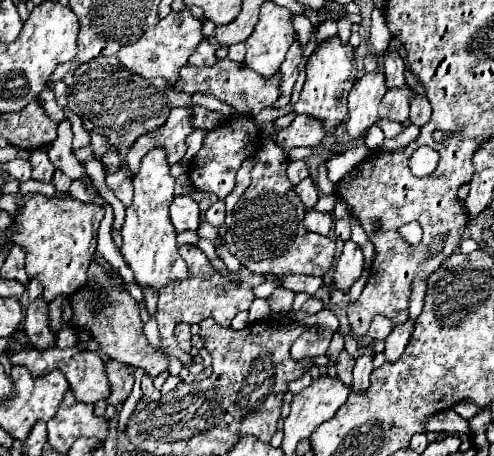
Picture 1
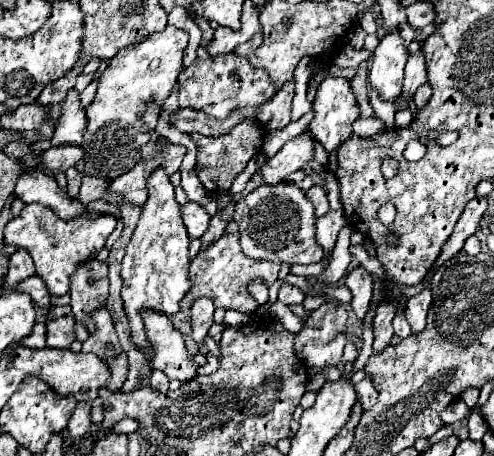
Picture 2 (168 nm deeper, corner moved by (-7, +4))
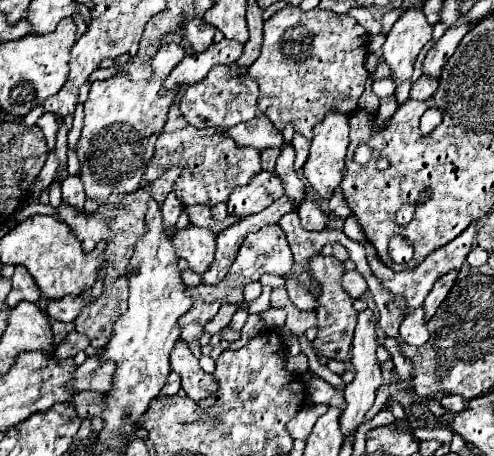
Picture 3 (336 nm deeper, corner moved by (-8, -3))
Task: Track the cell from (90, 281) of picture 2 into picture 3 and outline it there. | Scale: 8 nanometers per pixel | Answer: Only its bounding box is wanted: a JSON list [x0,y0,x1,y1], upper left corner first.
[56,167,180,349]

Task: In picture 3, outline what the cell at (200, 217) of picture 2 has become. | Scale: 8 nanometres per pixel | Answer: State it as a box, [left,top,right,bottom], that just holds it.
[174,223,216,273]

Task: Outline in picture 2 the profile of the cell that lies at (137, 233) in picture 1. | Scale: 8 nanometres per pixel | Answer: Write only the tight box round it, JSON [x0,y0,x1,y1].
[123,168,191,352]

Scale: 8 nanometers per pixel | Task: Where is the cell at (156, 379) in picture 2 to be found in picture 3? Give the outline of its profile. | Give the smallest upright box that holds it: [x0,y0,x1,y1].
[160,373,180,397]

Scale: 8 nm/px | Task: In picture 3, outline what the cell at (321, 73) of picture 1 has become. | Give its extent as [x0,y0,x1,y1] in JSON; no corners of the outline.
[304,111,348,199]

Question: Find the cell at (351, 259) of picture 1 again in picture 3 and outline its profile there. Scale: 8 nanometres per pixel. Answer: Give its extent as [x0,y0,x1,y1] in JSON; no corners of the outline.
[340,309,382,437]

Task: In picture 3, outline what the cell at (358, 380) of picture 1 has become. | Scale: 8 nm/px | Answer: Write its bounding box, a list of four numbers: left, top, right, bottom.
[344,215,478,317]

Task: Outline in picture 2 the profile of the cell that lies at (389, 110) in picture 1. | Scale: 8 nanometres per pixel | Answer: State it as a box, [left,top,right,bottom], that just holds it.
[395,50,427,108]

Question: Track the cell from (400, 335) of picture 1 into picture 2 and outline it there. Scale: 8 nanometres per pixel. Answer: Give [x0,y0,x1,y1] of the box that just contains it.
[403,286,431,334]

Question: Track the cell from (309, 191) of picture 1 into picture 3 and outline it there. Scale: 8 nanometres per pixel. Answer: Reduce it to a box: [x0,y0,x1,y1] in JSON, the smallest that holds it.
[298,199,326,231]

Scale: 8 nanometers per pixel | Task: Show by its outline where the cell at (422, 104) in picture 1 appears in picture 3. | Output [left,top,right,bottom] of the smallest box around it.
[410,77,438,101]

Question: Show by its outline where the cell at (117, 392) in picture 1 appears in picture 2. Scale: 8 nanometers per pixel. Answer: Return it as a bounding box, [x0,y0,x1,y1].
[81,308,127,390]

